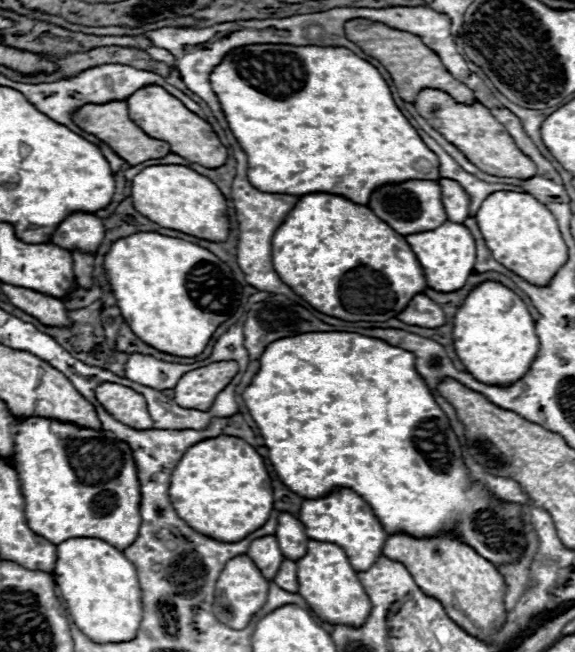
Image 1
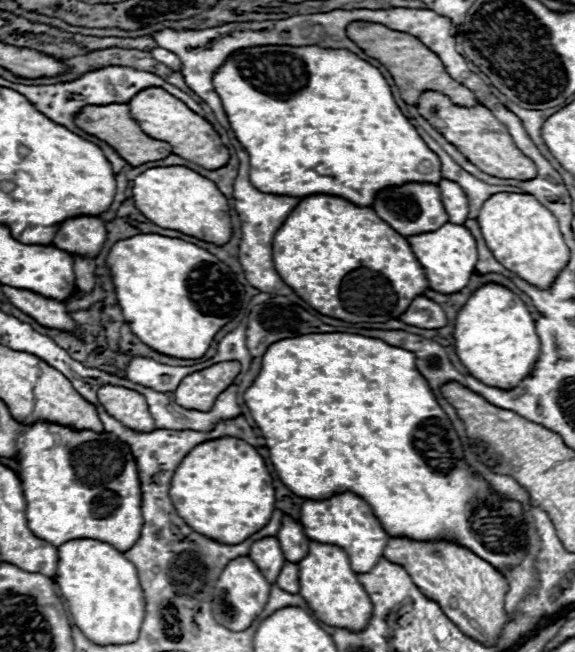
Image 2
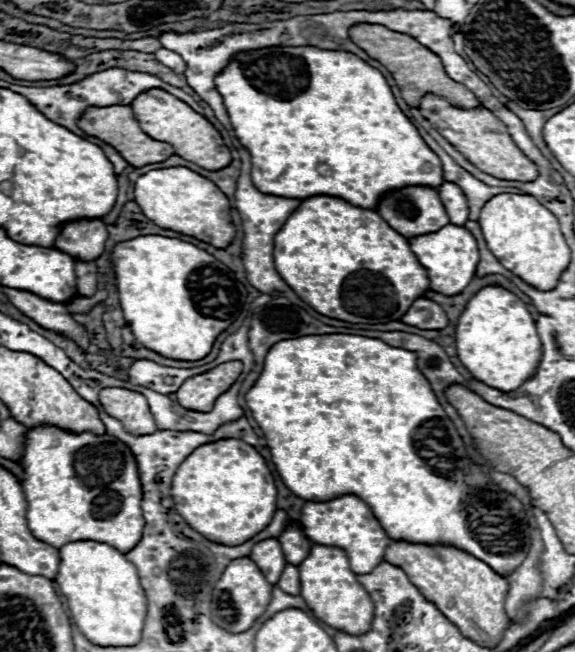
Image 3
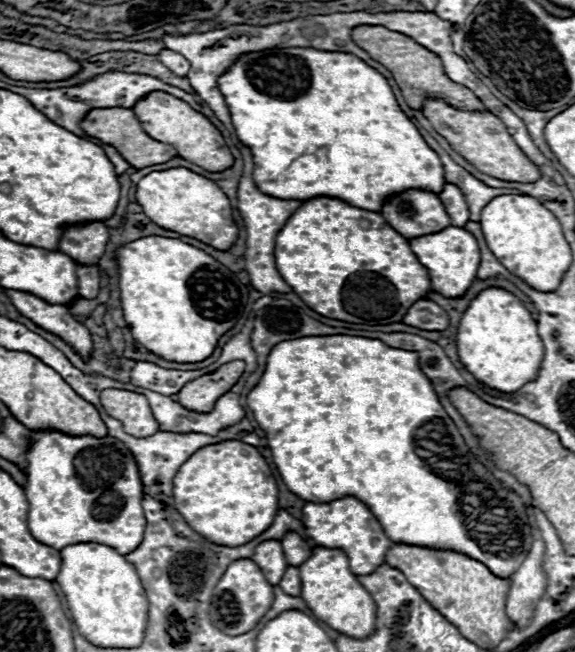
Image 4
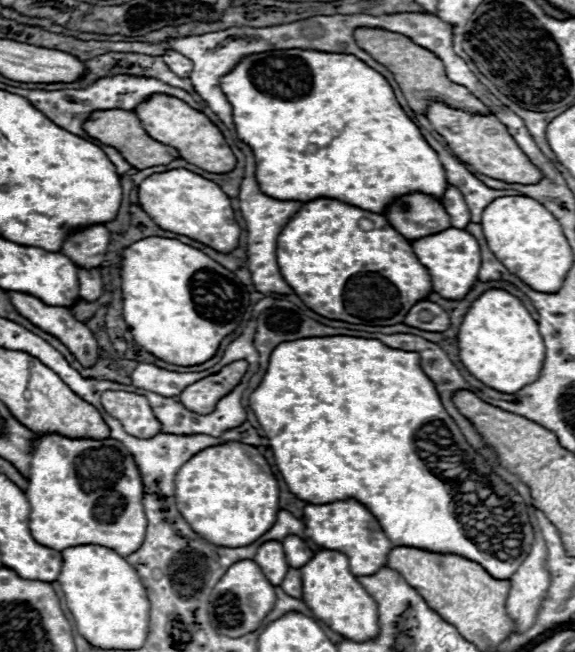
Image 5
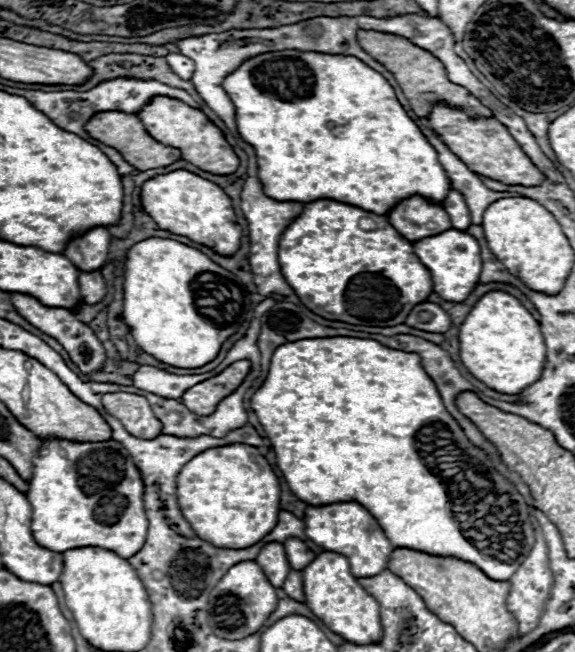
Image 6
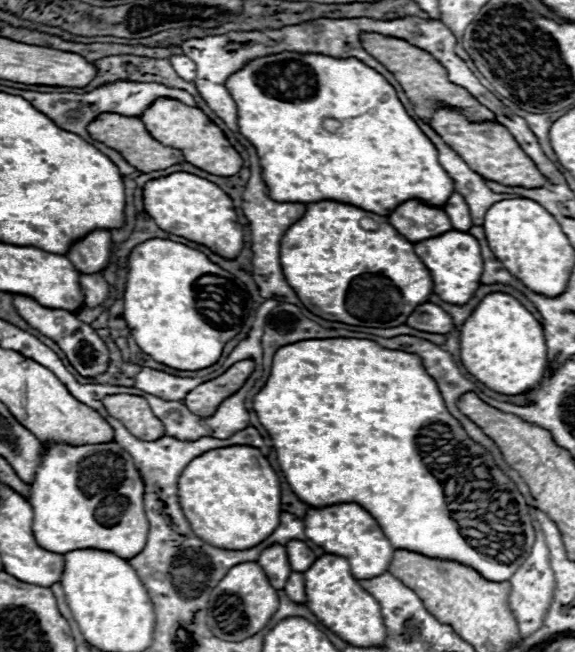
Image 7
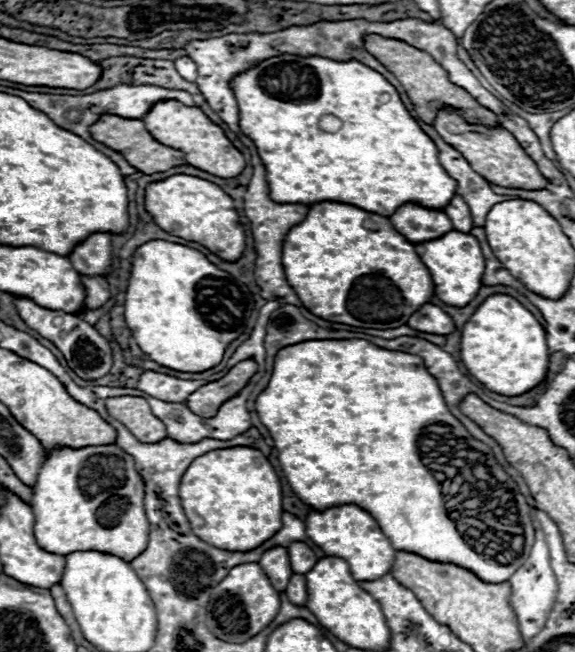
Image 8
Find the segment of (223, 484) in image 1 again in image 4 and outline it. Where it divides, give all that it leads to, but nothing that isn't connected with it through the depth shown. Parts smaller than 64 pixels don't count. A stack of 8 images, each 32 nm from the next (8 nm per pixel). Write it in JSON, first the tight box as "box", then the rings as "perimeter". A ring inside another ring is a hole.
{"box":[174,440,278,546],"perimeter":[[[226,440],[194,452],[174,476],[174,504],[182,518],[218,546],[242,546],[270,528],[278,512],[278,484],[266,458],[250,444]]]}

